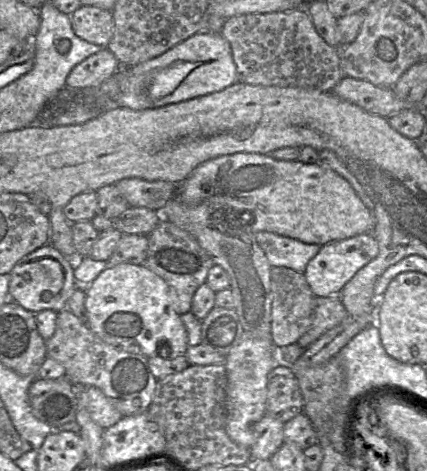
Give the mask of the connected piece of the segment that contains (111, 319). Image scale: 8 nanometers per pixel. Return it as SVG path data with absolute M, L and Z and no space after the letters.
M109 265L86 288L85 308L91 331L115 347L138 346L139 353L147 358L158 355L160 347L170 348L173 357L185 355L188 349L188 333L181 316L173 307L172 290L160 276L143 265Z

